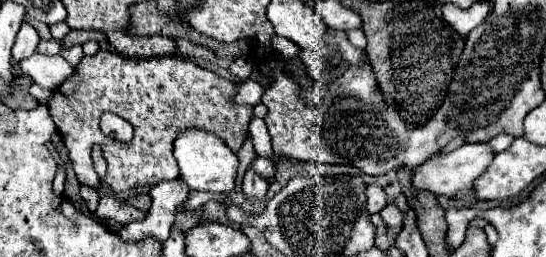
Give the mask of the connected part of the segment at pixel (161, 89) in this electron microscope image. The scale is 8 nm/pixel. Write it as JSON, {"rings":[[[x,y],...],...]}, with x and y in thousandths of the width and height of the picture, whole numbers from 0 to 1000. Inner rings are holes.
{"rings":[[[179,198],[176,214],[161,222],[154,214],[147,245],[136,261],[132,292],[106,339],[99,346],[92,393],[88,393],[88,432],[92,455],[103,479],[103,502],[117,549],[117,572],[125,580],[125,619],[136,650],[136,673],[143,681],[143,704],[161,728],[183,728],[194,720],[201,728],[205,751],[223,751],[242,728],[267,728],[267,720],[289,720],[293,704],[315,704],[330,689],[330,658],[322,619],[315,611],[319,580],[319,541],[326,533],[330,510],[337,502],[374,502],[392,525],[399,525],[429,595],[443,572],[451,549],[451,510],[454,510],[454,471],[462,455],[462,416],[458,409],[421,409],[421,362],[429,362],[432,331],[418,307],[399,300],[385,268],[363,261],[355,237],[322,222],[322,214],[300,214],[300,222],[282,222],[282,230],[231,230],[220,222],[205,198]],[[205,432],[216,455],[231,463],[245,494],[245,533],[234,556],[205,549],[183,510],[183,447]],[[179,556],[187,572],[190,619],[198,634],[198,665],[190,689],[179,689],[168,642],[168,564]]]}

